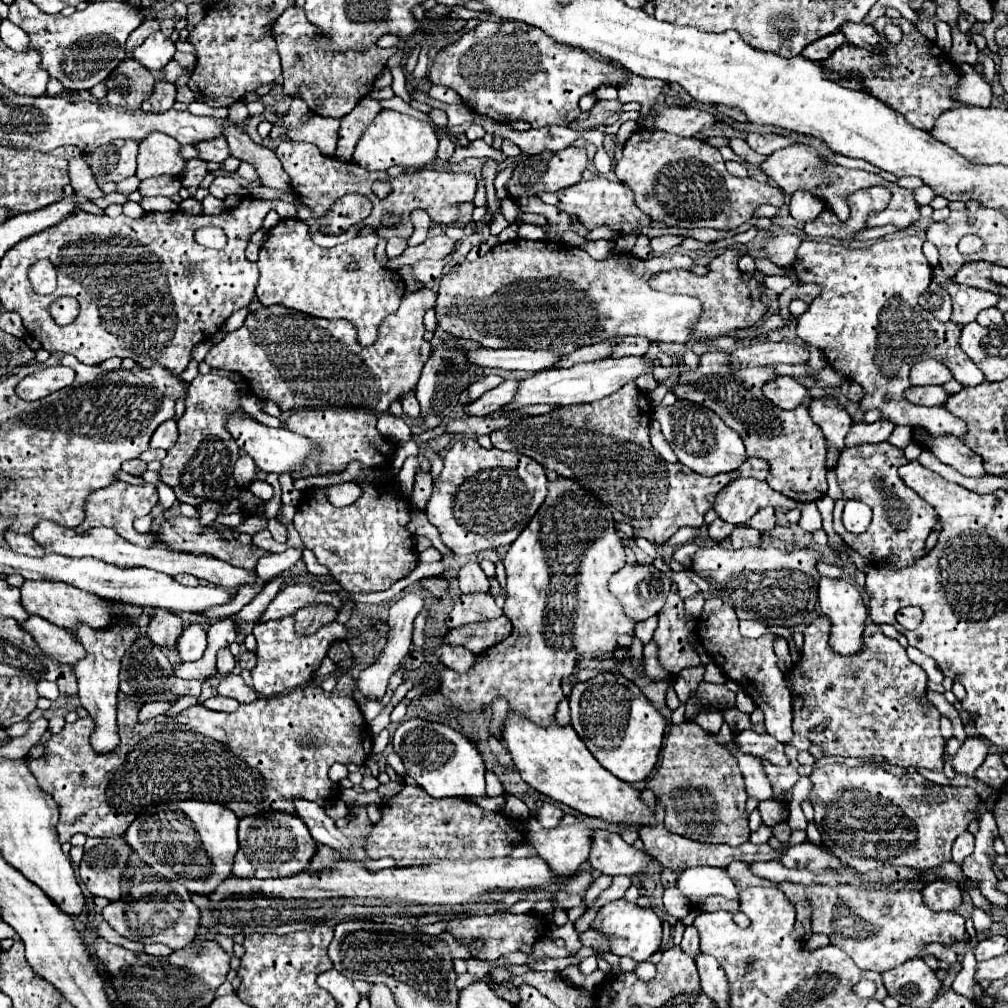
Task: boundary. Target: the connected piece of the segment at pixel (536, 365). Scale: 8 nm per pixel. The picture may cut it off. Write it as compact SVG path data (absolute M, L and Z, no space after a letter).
M479 348L471 352L471 362L479 362L479 366L491 366L491 368L503 368L503 370L527 370L527 372L539 372L545 368L551 368L557 362L559 356L551 352L535 352L535 350L489 350Z

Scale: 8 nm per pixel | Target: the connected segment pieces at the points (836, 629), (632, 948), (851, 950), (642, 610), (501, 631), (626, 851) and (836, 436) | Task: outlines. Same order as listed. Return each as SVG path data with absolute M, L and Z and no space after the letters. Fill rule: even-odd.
M821 576L821 580L819 580L819 602L821 602L821 612L833 624L831 638L829 638L831 646L843 656L859 652L863 648L861 634L863 634L863 624L865 624L865 618L867 618L867 608L865 608L863 596L857 590L857 586L847 582L847 580L841 580L841 578Z
M615 900L599 908L597 918L593 922L593 928L609 934L611 938L611 952L617 956L629 956L635 962L647 960L651 954L655 954L661 946L663 940L663 922L661 918L649 910L649 908L639 908L631 902L625 900Z
M907 882L907 886L891 892L847 884L811 884L805 894L813 910L813 932L827 934L831 944L849 954L861 970L883 972L895 968L907 958L915 958L929 942L953 946L965 940L965 918L957 912L931 910L923 902L923 886L917 882Z
M625 564L615 576L611 576L609 590L621 600L625 612L641 622L655 616L663 608L671 590L671 578L653 564Z
M499 616L495 620L455 628L451 630L451 634L447 634L447 638L443 638L443 642L459 644L475 654L481 654L489 646L495 646L497 642L507 638L507 634L511 634L511 622L505 616Z
M607 830L595 832L595 842L589 854L589 864L595 870L611 876L633 876L647 872L653 862L655 860L651 860L645 852L635 850L619 834L611 834Z
M811 400L809 412L813 422L823 430L825 440L841 452L845 448L845 436L851 428L851 418L849 414L843 414L843 406L831 400Z

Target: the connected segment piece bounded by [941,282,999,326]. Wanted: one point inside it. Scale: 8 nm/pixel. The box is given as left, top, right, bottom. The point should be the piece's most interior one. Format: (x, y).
(967, 302)

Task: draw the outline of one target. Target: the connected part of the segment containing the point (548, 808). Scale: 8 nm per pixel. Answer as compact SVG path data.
M543 804L539 814L537 814L537 820L539 820L539 824L543 828L555 828L555 826L559 826L561 818L563 818L563 810L559 806L553 806L553 804Z

